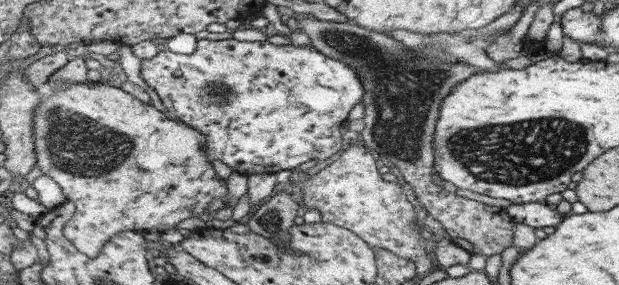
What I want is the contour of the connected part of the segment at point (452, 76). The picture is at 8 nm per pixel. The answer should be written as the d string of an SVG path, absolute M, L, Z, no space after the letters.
M303 16L300 30L312 40L317 50L330 58L354 66L366 87L363 98L365 107L363 121L365 128L360 132L361 142L375 154L382 155L402 174L402 180L412 187L416 200L428 216L438 221L451 238L451 242L470 254L492 256L500 254L513 244L514 223L505 209L487 206L468 198L448 195L431 180L433 169L433 132L441 100L458 82L470 74L494 72L498 69L523 69L532 64L525 54L505 60L498 66L480 69L468 63L447 63L434 57L427 57L418 49L407 48L404 44L388 38L382 32L372 32L354 24L340 24Z

